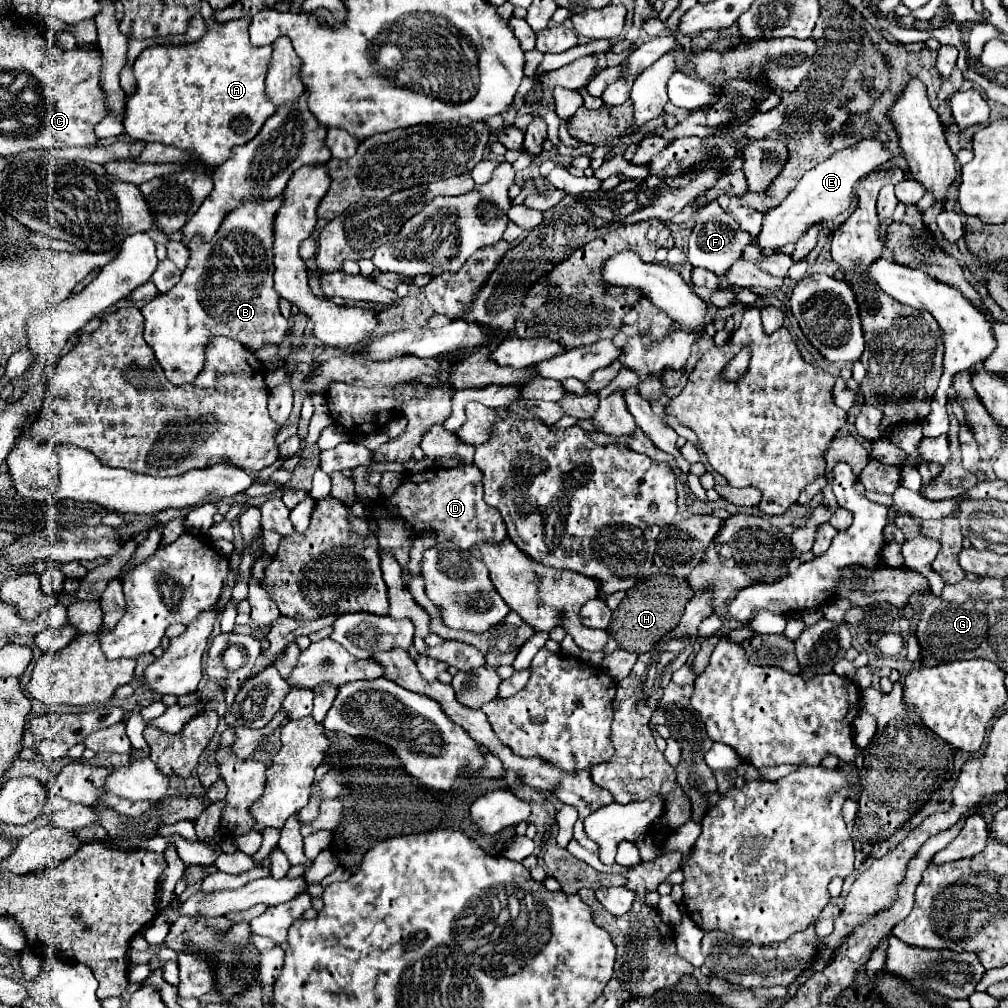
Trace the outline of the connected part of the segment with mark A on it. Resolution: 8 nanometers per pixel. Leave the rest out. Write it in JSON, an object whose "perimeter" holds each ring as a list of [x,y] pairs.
{"perimeter":[[[250,18],[230,20],[224,24],[210,20],[206,36],[194,44],[152,46],[144,50],[132,66],[136,88],[126,100],[124,132],[136,140],[176,146],[178,150],[184,150],[214,168],[230,156],[232,146],[250,142],[262,130],[272,112],[276,112],[276,108],[264,94],[264,78],[272,58],[272,46],[252,46],[248,26]]]}

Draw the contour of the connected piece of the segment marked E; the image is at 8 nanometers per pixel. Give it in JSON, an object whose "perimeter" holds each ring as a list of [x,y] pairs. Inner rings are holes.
{"perimeter":[[[866,138],[866,140],[860,140],[852,148],[832,154],[828,160],[824,160],[816,168],[808,170],[802,176],[802,180],[798,182],[798,186],[782,200],[782,204],[772,208],[766,214],[762,232],[758,236],[760,246],[776,250],[786,244],[794,244],[802,236],[802,232],[806,232],[812,224],[822,222],[824,218],[834,218],[836,214],[844,212],[850,206],[856,182],[860,178],[868,176],[870,172],[874,172],[880,164],[884,164],[890,158],[892,158],[892,154],[882,146],[882,142],[878,142],[874,138]]]}

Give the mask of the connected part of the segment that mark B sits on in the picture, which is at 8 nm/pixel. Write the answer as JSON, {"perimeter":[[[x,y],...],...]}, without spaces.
{"perimeter":[[[282,196],[268,200],[266,204],[244,204],[236,210],[232,210],[216,236],[204,244],[200,238],[194,238],[190,242],[190,262],[186,270],[182,272],[180,282],[164,292],[152,298],[144,308],[144,320],[146,320],[146,330],[144,338],[150,344],[150,348],[156,354],[158,364],[164,368],[166,378],[172,384],[184,384],[184,382],[194,382],[194,378],[200,374],[204,366],[204,346],[208,338],[212,336],[228,336],[232,340],[242,342],[248,350],[256,352],[264,344],[280,344],[290,330],[288,320],[280,314],[278,300],[280,296],[276,294],[272,286],[272,242],[274,242],[274,232],[272,232],[272,218],[276,210],[280,208]]]}

